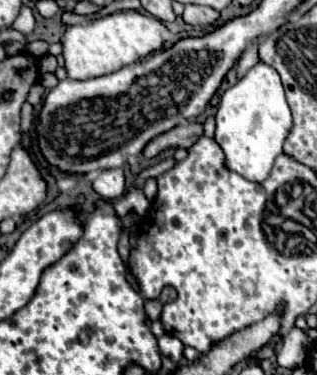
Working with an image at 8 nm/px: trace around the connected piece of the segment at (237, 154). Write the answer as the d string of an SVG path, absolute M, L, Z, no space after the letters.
M258 63L222 95L216 113L214 141L224 151L226 169L242 175L248 181L264 181L274 165L274 159L282 153L290 127L292 113L286 103L280 75L274 71L274 67Z

